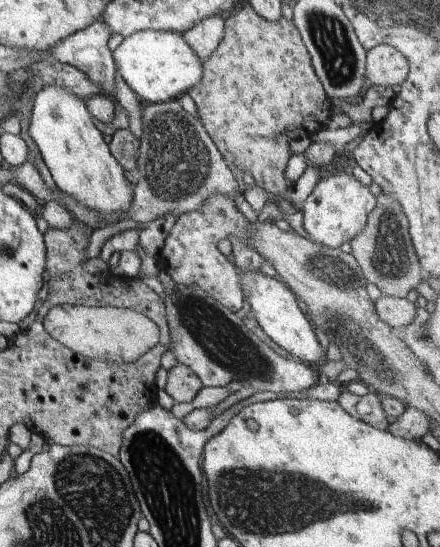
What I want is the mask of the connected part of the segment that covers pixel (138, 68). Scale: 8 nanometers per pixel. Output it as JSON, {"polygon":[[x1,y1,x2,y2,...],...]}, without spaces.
{"polygon":[[139,31,129,35,114,50,116,70,125,82,146,102,162,103,178,100,203,78,203,60,188,45,182,33,175,31]]}

